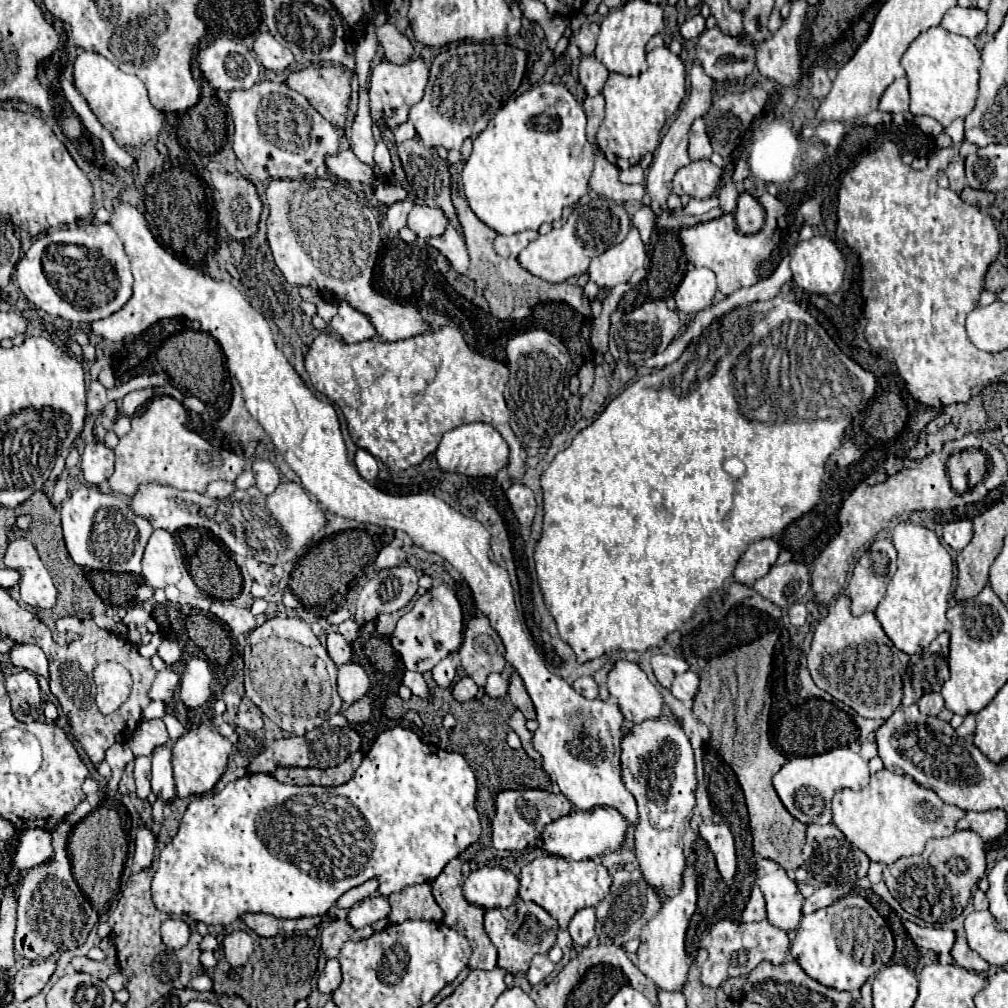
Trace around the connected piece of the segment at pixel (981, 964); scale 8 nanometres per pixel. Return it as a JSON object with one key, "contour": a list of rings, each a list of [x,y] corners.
{"contour":[[[958,933],[958,935],[956,935],[956,943],[954,943],[954,947],[952,947],[950,953],[952,953],[952,957],[954,957],[954,963],[960,965],[960,967],[964,967],[964,969],[970,969],[970,971],[974,969],[974,971],[978,971],[978,973],[990,969],[990,965],[988,965],[980,955],[976,955],[976,953],[968,947],[964,933]]]}

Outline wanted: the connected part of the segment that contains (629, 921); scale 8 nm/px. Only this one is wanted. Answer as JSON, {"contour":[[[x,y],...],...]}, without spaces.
{"contour":[[[620,849],[620,851],[604,855],[602,865],[608,869],[608,873],[612,877],[612,887],[610,887],[610,895],[606,895],[606,899],[594,907],[596,915],[595,936],[588,945],[591,947],[610,943],[624,945],[626,941],[640,937],[640,929],[660,911],[660,897],[640,877],[640,867],[636,863],[632,849]]]}

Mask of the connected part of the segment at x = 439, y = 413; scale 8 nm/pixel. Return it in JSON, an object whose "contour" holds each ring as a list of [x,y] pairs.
{"contour":[[[348,303],[340,305],[330,327],[346,343],[330,333],[320,333],[306,353],[306,371],[314,387],[342,409],[358,447],[370,451],[388,469],[402,471],[432,455],[446,431],[464,423],[486,421],[498,429],[510,447],[506,465],[510,479],[524,475],[528,453],[520,447],[508,423],[502,391],[510,373],[504,363],[470,349],[454,327],[420,333],[396,343],[372,339],[376,337],[372,323]]]}

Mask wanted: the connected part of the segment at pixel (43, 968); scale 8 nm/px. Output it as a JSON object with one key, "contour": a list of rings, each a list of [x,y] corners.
{"contour":[[[52,959],[22,967],[10,982],[16,1001],[26,1001],[26,999],[38,995],[54,971],[56,971],[56,961],[52,961]]]}

